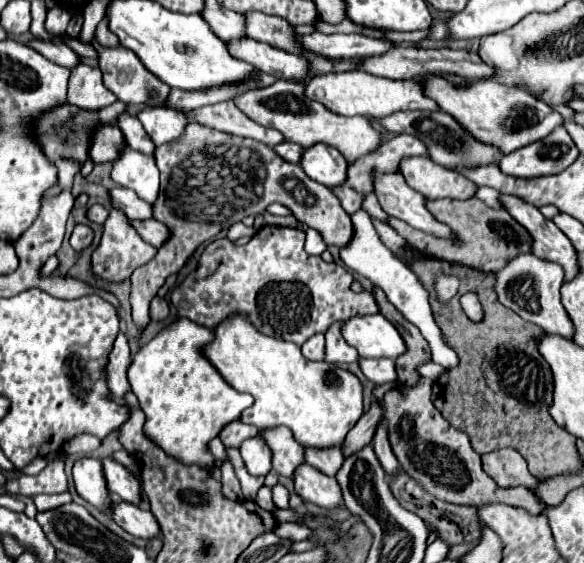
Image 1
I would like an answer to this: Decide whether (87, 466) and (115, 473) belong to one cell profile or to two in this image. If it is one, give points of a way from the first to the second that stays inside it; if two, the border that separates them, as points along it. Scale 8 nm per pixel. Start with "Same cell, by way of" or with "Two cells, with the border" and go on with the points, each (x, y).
Two cells, with the border (102, 461), (108, 491), (110, 491), (110, 493), (113, 495), (113, 498), (115, 498), (116, 500)

